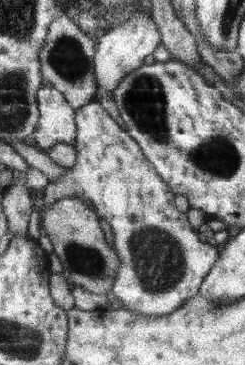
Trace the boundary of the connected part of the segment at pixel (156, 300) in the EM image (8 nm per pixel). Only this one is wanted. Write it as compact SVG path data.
M91 101L89 103L84 103L81 107L78 107L76 110L74 110L74 124L76 125L76 136L73 142L73 147L74 150L76 151L76 160L73 165L71 165L68 168L68 171L66 171L63 175L60 175L59 179L56 179L55 181L48 182L48 184L42 189L42 194L43 194L43 203L44 205L41 207L41 209L45 208L45 206L50 205L50 203L53 203L54 201L57 201L58 199L61 198L79 198L83 197L85 199L89 199L91 201L91 205L95 207L94 213L98 215L98 217L102 217L103 220L105 220L108 224L109 227L113 233L113 246L112 248L115 250L116 256L117 256L117 270L115 270L115 278L113 278L113 284L111 284L111 293L113 293L113 296L115 299L117 299L120 302L120 305L123 309L127 311L133 311L134 313L137 312L138 314L141 315L146 315L147 317L149 316L160 316L160 315L165 315L168 313L171 313L171 311L176 311L178 308L181 307L181 305L189 299L189 297L192 297L193 295L197 294L199 285L201 284L201 281L205 278L205 275L209 273L211 270L212 265L215 263L217 260L217 252L218 252L218 246L214 244L213 242L209 241L207 243L203 243L199 241L197 238L197 232L195 229L193 229L188 222L188 219L186 218L185 213L177 211L175 208L175 204L173 204L173 197L174 193L169 189L169 186L160 179L160 177L157 175L157 172L153 169L153 166L150 165L149 161L145 159L145 156L142 154L142 151L140 150L140 147L129 137L129 134L125 131L125 129L122 128L120 124L116 122L104 109L99 105L99 102L97 101Z

